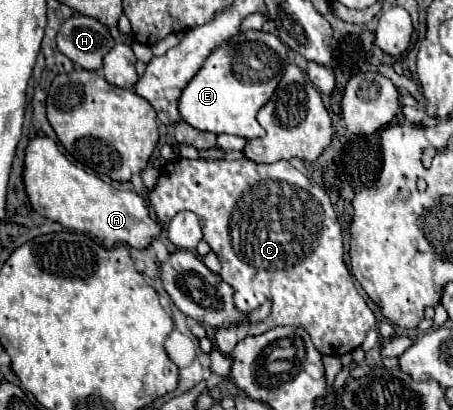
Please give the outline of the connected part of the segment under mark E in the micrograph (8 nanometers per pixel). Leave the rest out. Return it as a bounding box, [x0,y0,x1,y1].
[178,31,288,139]

